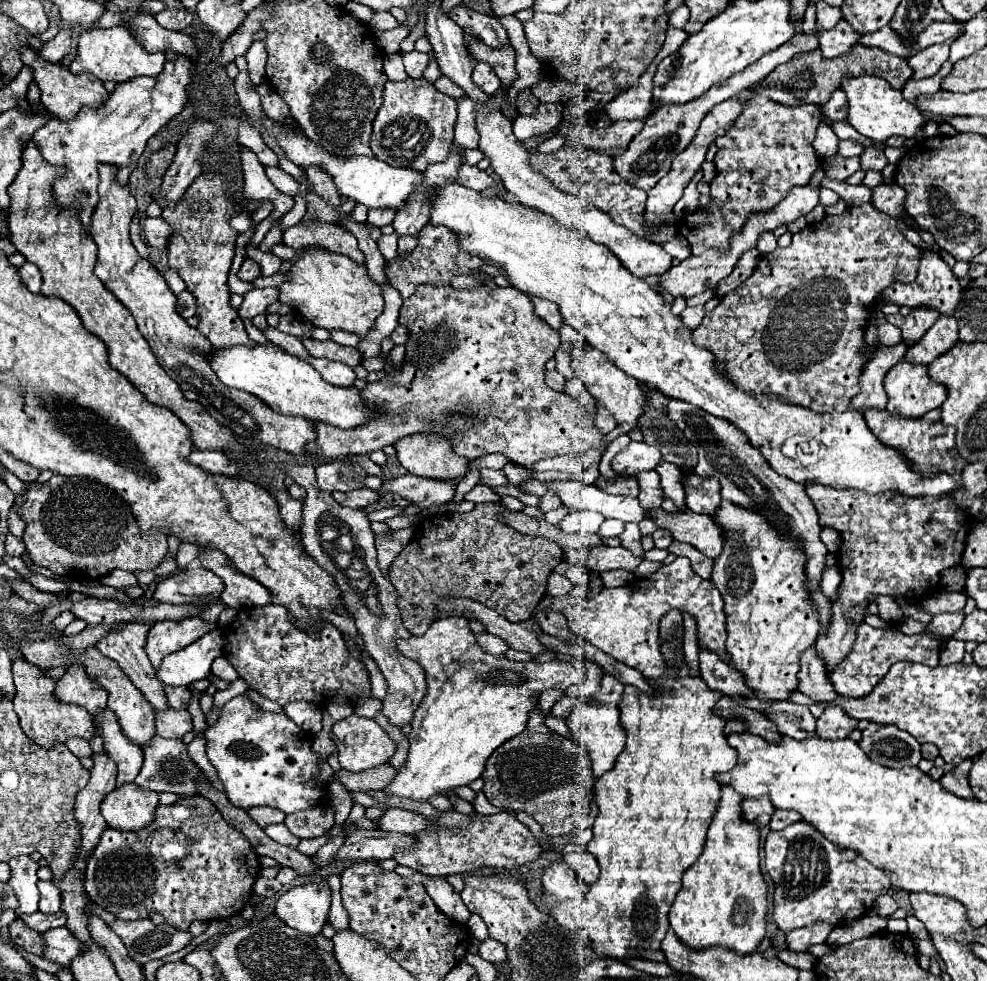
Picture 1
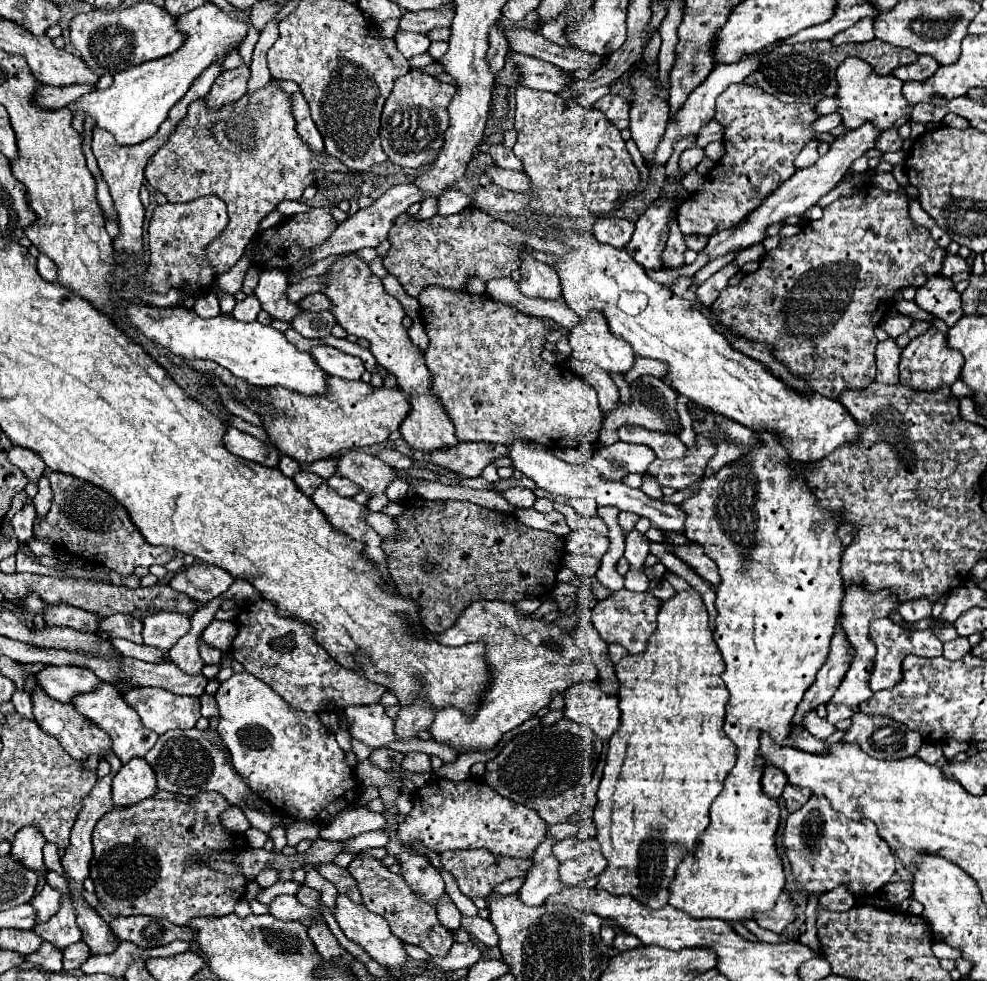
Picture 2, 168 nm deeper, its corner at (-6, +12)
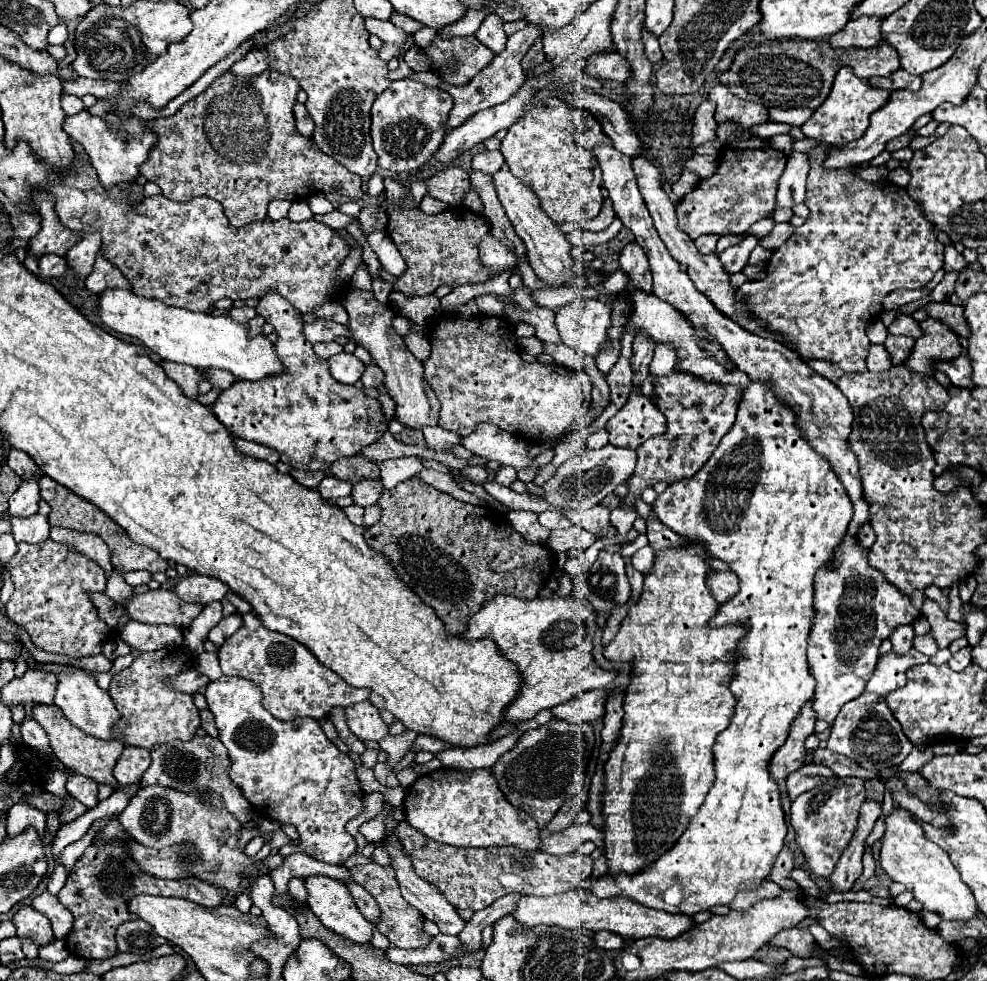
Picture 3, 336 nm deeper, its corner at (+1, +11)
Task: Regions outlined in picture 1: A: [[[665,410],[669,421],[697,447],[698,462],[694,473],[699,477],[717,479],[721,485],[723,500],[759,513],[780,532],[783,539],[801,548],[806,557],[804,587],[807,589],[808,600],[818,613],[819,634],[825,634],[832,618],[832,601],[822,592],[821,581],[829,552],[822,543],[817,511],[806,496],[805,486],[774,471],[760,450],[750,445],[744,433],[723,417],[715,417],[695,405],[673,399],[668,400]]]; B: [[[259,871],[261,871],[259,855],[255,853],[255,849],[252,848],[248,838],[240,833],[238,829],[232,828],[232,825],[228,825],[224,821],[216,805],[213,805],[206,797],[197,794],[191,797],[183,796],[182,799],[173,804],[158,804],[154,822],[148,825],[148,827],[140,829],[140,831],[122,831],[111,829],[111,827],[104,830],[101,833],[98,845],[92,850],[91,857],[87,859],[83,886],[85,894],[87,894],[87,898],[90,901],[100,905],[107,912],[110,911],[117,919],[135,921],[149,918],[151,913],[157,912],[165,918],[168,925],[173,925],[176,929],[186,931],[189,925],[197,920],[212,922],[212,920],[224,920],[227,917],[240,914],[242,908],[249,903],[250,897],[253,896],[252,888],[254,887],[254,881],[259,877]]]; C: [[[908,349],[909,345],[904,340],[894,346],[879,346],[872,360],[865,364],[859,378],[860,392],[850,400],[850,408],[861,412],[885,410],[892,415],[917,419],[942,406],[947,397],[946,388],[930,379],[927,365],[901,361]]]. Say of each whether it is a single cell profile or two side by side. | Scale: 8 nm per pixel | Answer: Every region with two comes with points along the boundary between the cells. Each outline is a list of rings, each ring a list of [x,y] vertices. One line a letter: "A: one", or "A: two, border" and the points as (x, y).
A: one
B: one
C: two, border (900, 361), (896, 362), (887, 371), (882, 380), (887, 397), (885, 409)

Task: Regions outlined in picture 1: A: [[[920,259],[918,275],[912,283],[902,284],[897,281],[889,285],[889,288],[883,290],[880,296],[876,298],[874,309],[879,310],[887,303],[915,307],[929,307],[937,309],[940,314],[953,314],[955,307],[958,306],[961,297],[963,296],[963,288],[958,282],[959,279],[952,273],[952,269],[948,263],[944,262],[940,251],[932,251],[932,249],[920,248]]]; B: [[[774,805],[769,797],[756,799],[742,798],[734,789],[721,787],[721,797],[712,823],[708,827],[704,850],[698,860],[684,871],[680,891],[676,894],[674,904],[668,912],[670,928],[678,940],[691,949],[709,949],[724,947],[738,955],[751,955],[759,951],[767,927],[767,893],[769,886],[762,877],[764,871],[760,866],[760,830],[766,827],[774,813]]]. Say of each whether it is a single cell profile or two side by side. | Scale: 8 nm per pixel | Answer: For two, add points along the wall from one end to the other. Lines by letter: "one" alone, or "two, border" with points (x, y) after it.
A: one
B: two, border (743, 798), (740, 801), (741, 816), (749, 822), (754, 822), (759, 827)

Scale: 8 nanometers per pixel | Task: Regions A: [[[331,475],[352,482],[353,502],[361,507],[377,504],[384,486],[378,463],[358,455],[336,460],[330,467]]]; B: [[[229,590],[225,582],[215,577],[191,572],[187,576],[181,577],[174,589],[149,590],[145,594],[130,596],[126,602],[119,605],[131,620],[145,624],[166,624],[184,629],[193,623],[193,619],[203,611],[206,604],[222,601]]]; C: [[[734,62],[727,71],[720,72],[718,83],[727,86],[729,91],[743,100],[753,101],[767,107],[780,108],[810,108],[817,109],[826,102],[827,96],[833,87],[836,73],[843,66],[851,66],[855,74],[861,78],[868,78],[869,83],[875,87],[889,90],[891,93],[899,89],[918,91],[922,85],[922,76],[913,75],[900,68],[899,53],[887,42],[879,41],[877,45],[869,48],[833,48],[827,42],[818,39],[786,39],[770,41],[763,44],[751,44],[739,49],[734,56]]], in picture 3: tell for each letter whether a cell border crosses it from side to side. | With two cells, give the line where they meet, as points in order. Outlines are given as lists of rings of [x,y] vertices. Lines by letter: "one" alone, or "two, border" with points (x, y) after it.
A: two, border (379, 479), (376, 477), (361, 477), (352, 483)
B: two, border (174, 589), (185, 601), (198, 602), (204, 606)
C: two, border (899, 68), (886, 76), (874, 75), (868, 78)

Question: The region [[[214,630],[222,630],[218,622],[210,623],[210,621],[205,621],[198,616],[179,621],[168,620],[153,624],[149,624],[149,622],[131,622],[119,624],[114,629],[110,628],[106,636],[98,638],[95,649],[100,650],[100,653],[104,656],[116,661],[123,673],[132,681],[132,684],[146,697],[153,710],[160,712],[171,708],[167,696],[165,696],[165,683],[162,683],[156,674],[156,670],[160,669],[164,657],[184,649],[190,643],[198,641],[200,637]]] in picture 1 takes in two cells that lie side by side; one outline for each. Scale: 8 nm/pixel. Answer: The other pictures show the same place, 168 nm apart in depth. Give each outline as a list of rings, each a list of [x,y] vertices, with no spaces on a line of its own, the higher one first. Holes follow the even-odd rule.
[[[200,617],[168,620],[151,624],[148,632],[145,651],[154,669],[160,669],[164,657],[184,649],[184,647],[198,641],[209,631],[222,630],[218,622],[210,623]]]
[[[131,622],[126,624],[119,624],[110,631],[106,636],[101,636],[95,643],[95,649],[100,650],[104,656],[112,658],[116,664],[120,666],[123,673],[129,677],[132,684],[136,686],[146,697],[148,704],[153,707],[155,712],[171,708],[168,704],[167,696],[165,696],[165,683],[158,679],[156,669],[150,662],[148,655],[145,651],[148,632],[151,629],[149,622]]]

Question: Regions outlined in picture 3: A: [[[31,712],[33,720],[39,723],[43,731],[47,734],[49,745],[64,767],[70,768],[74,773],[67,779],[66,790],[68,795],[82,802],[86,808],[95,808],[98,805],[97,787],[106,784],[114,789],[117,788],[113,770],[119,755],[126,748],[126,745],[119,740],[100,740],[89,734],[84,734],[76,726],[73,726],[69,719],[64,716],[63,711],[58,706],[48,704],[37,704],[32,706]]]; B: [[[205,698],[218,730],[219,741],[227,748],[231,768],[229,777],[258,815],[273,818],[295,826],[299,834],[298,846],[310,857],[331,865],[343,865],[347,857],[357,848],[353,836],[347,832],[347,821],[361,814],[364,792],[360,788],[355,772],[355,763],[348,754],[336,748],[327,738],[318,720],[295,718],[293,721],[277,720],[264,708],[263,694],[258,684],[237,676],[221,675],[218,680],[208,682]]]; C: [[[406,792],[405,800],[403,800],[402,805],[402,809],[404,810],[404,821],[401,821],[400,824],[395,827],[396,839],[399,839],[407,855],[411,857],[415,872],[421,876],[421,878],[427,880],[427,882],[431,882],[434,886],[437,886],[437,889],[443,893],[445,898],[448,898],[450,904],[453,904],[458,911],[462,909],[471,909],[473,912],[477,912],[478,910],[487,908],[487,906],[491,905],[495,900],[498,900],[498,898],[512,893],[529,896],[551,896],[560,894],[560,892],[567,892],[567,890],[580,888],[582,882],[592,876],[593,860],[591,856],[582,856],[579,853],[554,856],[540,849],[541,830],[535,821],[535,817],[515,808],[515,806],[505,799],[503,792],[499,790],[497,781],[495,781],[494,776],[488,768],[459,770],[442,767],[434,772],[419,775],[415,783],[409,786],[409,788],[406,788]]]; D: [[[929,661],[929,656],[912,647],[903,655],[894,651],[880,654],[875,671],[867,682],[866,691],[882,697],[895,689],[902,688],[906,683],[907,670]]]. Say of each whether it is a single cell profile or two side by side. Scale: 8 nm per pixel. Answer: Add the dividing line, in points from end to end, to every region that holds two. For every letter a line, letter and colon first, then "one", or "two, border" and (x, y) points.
A: two, border (74, 773), (77, 772), (90, 777), (97, 785)
B: one
C: two, border (405, 820), (412, 828), (444, 844), (496, 845), (524, 852), (539, 849)
D: one

